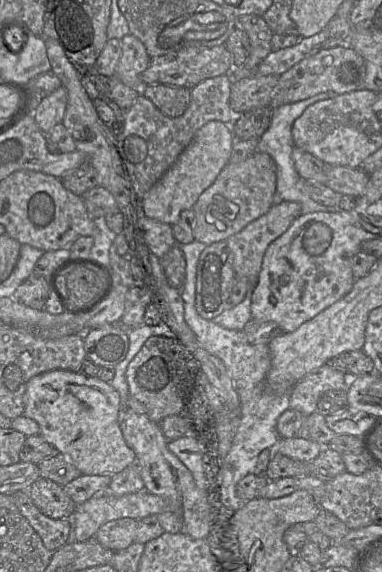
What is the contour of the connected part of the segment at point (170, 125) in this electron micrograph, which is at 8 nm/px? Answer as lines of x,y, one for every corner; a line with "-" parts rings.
225,74
197,84
191,89
189,107
178,117
165,115
142,93
126,111
124,129
116,137
117,146
139,200
174,164
202,126
210,121
220,121
231,126
235,120
235,113
229,104
232,83
232,76

